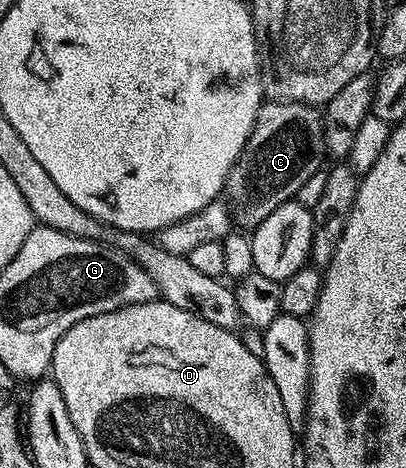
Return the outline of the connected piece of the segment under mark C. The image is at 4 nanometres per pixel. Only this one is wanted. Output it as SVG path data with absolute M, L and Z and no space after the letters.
M269 100L262 105L245 153L229 170L223 191L238 227L257 226L279 204L294 201L299 188L303 188L303 180L322 165L321 154L323 158L326 149L321 116L322 111L308 102Z

